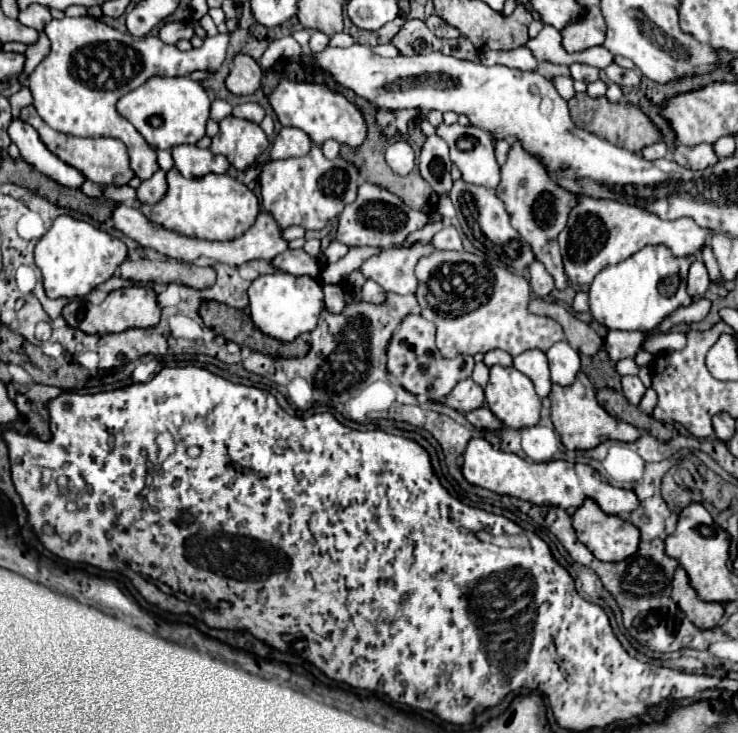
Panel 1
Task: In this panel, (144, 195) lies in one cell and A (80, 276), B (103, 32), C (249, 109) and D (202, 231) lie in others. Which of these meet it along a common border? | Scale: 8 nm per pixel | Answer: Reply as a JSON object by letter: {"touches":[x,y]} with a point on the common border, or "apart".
{"A":"apart","B":{"touches":[151,175]},"C":"apart","D":{"touches":[163,195]}}

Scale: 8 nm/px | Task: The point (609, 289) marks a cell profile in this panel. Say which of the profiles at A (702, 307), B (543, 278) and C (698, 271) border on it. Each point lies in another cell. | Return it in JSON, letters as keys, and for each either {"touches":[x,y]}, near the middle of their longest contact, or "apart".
{"A":{"touches":[674,311]},"B":"apart","C":{"touches":[687,279]}}

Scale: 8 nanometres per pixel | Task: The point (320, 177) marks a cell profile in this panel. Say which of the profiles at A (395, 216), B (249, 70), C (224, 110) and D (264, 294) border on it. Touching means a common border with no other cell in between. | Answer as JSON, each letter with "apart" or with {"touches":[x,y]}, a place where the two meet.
{"A":{"touches":[350,202]},"B":"apart","C":"apart","D":"apart"}

